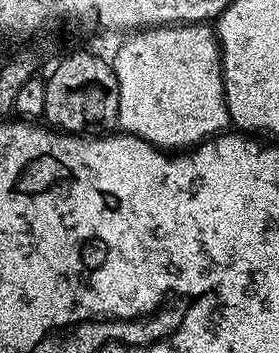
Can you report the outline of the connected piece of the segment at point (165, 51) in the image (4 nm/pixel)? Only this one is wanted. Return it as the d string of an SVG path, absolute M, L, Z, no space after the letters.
M208 23L199 25L158 25L155 29L141 29L133 32L116 49L116 58L111 58L112 70L118 79L118 125L125 133L132 133L138 139L155 145L165 151L188 151L217 135L223 134L229 128L228 108L224 98L224 72L220 70L220 43L216 39L213 26Z

